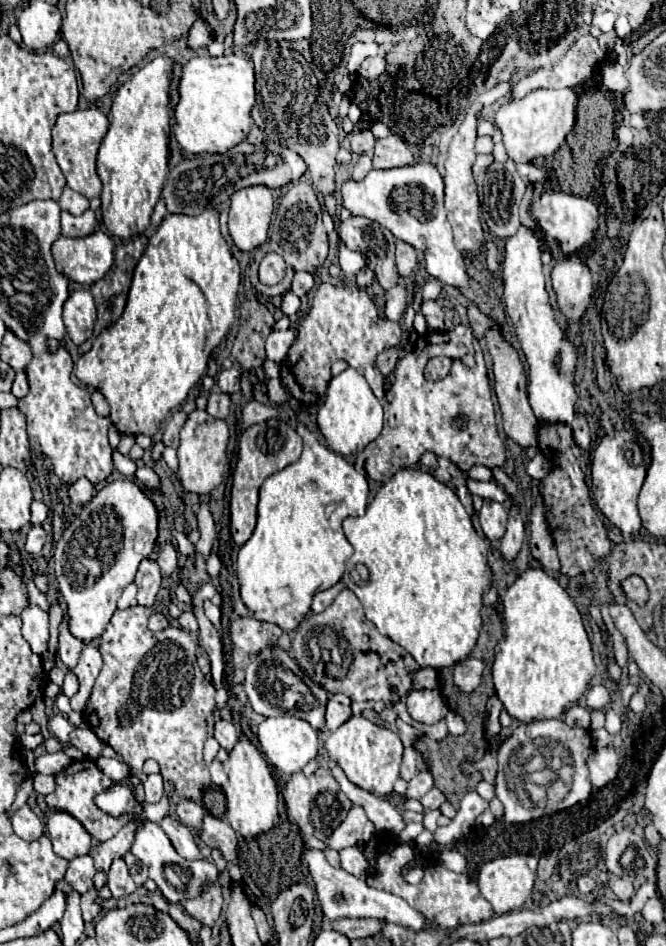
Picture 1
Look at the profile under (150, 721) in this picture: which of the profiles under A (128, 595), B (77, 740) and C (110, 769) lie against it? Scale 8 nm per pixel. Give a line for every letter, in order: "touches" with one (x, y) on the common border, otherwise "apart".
A: touches (127, 607)
B: touches (96, 735)
C: touches (127, 766)

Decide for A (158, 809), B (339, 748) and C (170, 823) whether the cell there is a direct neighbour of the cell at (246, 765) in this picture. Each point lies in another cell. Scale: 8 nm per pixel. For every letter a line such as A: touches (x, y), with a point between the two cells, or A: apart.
A: apart
B: apart
C: apart

